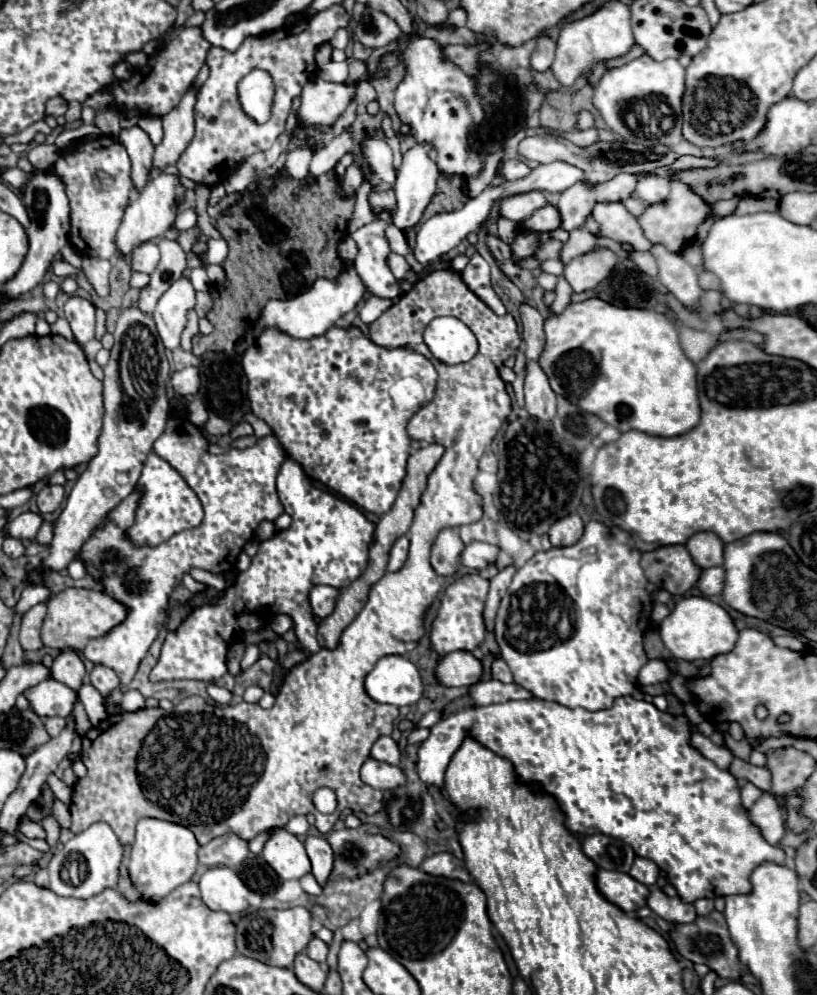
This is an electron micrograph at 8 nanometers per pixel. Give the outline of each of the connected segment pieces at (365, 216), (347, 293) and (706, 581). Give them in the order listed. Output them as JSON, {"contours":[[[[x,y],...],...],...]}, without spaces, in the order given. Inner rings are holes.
{"contours":[[[[365,179],[357,191],[357,203],[355,203],[355,213],[349,221],[349,231],[355,231],[359,227],[363,227],[365,223],[377,221],[377,219],[387,219],[389,213],[387,211],[375,211],[369,203],[369,193],[373,191],[373,185],[369,179]]],[[[347,267],[341,271],[339,277],[335,279],[323,279],[319,277],[311,289],[307,289],[305,293],[293,297],[293,299],[271,299],[265,309],[261,311],[259,321],[255,323],[255,335],[259,335],[263,331],[263,327],[279,327],[279,331],[287,331],[291,337],[295,339],[311,339],[317,335],[323,335],[327,329],[331,329],[335,325],[335,321],[349,313],[351,309],[355,309],[355,305],[359,303],[359,299],[365,295],[365,285],[361,281],[361,277],[357,275],[355,267]]],[[[709,567],[709,569],[701,569],[701,575],[695,583],[695,587],[705,595],[719,595],[723,589],[723,567]]]]}

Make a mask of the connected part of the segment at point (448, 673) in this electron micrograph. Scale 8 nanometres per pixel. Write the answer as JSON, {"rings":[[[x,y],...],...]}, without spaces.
{"rings":[[[453,651],[437,657],[435,679],[443,687],[463,687],[473,685],[481,679],[481,663],[467,651]]]}

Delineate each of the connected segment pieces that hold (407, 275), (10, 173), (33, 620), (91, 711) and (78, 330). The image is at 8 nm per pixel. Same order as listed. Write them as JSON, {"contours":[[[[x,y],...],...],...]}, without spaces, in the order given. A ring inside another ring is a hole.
{"contours":[[[[389,253],[389,257],[387,257],[387,267],[391,269],[391,273],[393,273],[397,279],[405,279],[405,281],[411,281],[411,283],[417,281],[417,275],[409,269],[409,265],[407,265],[407,261],[405,261],[403,255]]],[[[15,167],[15,169],[7,169],[7,171],[3,173],[3,181],[7,181],[7,183],[13,185],[13,187],[23,187],[23,185],[27,185],[35,175],[37,175],[37,169],[33,169],[31,173],[25,173],[25,171],[21,171],[19,167]]],[[[37,603],[23,615],[19,635],[21,635],[25,651],[33,651],[33,649],[43,647],[43,643],[39,641],[39,635],[46,611],[47,605],[45,603]]],[[[81,685],[79,689],[79,699],[83,701],[85,705],[85,711],[89,715],[89,721],[93,723],[93,727],[97,727],[105,717],[107,717],[107,711],[103,707],[103,697],[99,695],[99,691],[95,691],[95,687],[91,685]]],[[[77,295],[69,297],[65,303],[65,319],[69,321],[75,341],[87,343],[95,337],[95,305]]]]}

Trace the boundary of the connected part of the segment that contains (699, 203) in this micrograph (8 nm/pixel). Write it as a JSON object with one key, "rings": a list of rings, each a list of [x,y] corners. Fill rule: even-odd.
{"rings":[[[669,173],[669,183],[671,183],[671,193],[665,201],[661,203],[655,203],[655,205],[649,205],[645,209],[645,213],[639,217],[639,223],[645,231],[645,237],[651,241],[651,243],[663,243],[669,251],[675,251],[679,253],[689,241],[695,239],[697,235],[697,227],[709,219],[709,217],[715,217],[715,219],[721,219],[721,217],[727,217],[727,215],[733,215],[737,203],[739,203],[739,195],[731,197],[731,199],[719,199],[715,203],[709,203],[705,201],[701,195],[697,195],[695,191],[691,191],[691,187],[683,181],[679,181],[675,177],[677,173]]]}

